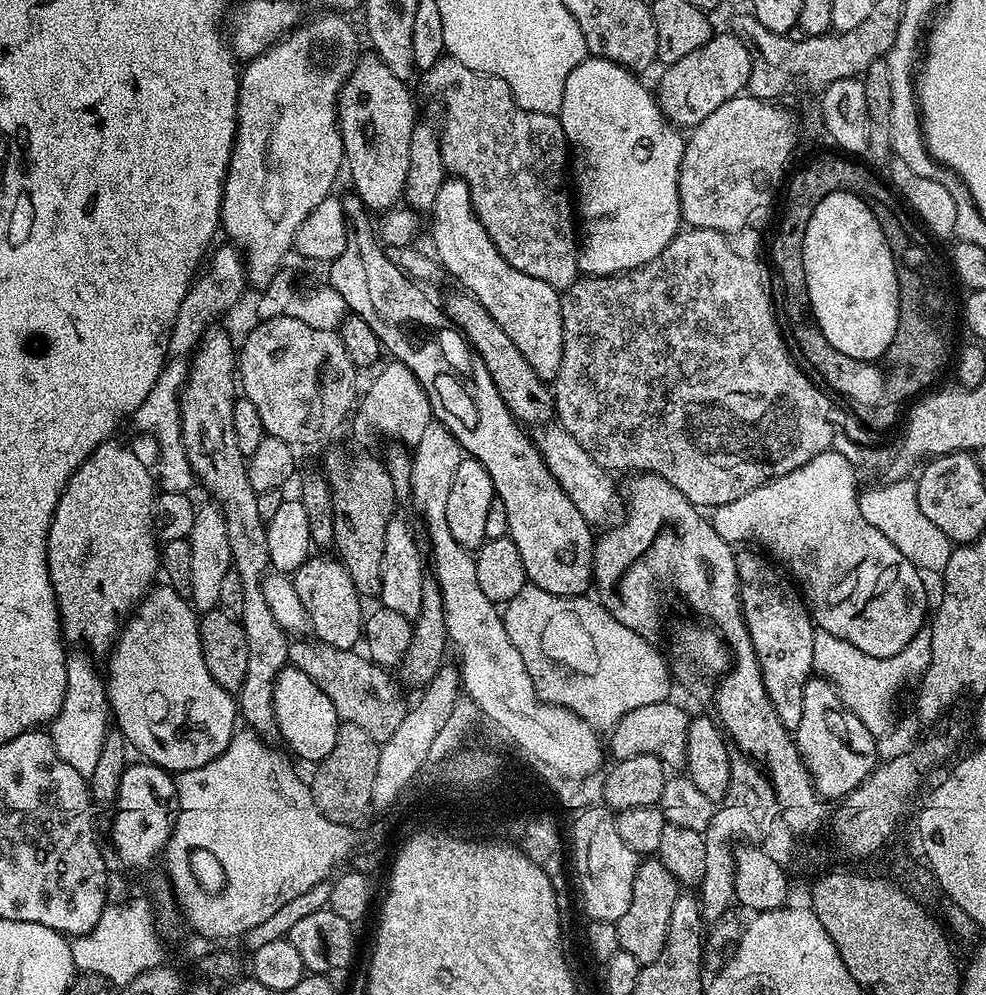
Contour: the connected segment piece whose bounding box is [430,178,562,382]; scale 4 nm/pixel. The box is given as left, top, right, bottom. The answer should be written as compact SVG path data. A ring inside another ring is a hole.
M459 178L445 179L444 185L438 190L438 198L434 198L434 206L430 213L432 219L432 244L436 247L435 259L441 269L448 272L461 284L461 289L467 290L473 298L483 306L506 330L506 335L513 340L514 346L522 350L522 358L530 364L538 378L552 382L558 374L558 366L562 366L562 314L560 313L561 293L550 282L542 282L542 278L530 278L530 274L522 274L522 270L514 270L502 254L494 246L490 234L476 217L476 211L470 198L470 190L466 182Z

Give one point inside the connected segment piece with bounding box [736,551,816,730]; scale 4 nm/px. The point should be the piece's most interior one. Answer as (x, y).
(781, 628)

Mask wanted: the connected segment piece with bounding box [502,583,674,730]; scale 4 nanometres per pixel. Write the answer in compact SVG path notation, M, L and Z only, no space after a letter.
M525 583L524 588L508 601L502 615L510 642L514 642L518 654L522 654L522 662L532 679L537 700L568 708L593 728L608 730L623 716L630 714L630 710L638 710L638 706L665 703L674 680L665 657L663 660L648 645L651 643L645 637L630 630L630 626L622 626L622 622L611 616L603 604L588 599L587 595L546 594L546 590Z

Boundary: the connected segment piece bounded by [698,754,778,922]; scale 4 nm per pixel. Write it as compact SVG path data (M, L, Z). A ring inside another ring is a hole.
M743 754L732 756L730 766L730 782L718 807L710 818L710 826L703 833L706 848L705 876L698 885L700 915L705 921L711 922L727 913L733 903L736 891L736 857L734 845L737 842L764 842L778 824L778 805L776 791L759 763L753 762ZM733 843L733 844L732 844ZM700 891L700 892L699 892Z

